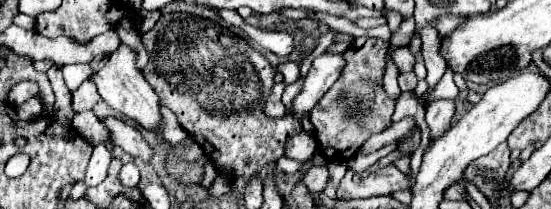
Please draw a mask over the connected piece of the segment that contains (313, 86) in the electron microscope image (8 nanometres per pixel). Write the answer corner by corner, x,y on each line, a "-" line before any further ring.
320,55
320,57
316,57
314,63
312,63
312,67
310,67
310,71
308,71
308,75
304,77
304,83
302,83
300,93
298,93
298,95
292,99
292,103
290,103
292,115
304,125
304,131
306,131
308,135
312,135
314,141
316,141
316,135
314,135
314,127
312,127
312,123
310,123
310,111
312,111
312,107
320,101
320,97
332,87
332,83
340,77
342,67
344,67
342,55

